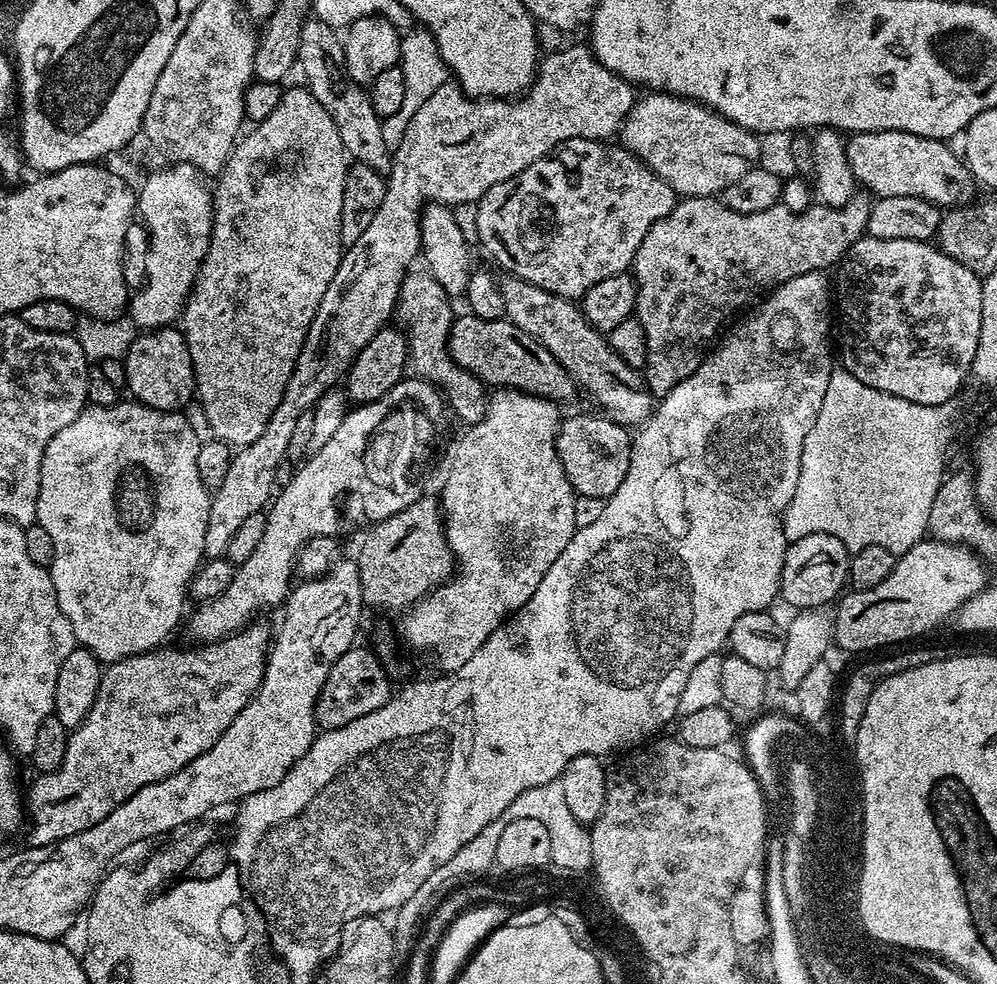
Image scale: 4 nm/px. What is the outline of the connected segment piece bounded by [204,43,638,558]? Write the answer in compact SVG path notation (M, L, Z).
M587 43L576 44L573 48L564 48L561 52L552 52L547 56L548 53L539 61L536 79L519 98L473 98L465 96L459 84L447 82L419 106L400 144L392 152L392 169L386 177L382 206L378 214L374 214L370 226L366 226L364 233L358 237L358 242L343 249L338 270L334 278L330 278L326 294L322 294L314 322L310 322L310 330L302 342L296 369L290 374L290 382L286 382L282 400L278 406L274 406L274 414L270 414L270 422L266 422L266 430L262 430L254 442L243 445L233 455L226 470L226 478L222 478L220 487L211 493L210 522L206 526L204 543L205 557L223 557L238 526L242 526L250 514L265 511L274 496L275 467L287 457L298 418L311 412L323 395L333 391L339 380L341 383L345 379L349 366L354 358L358 358L362 346L366 346L366 342L370 342L370 338L374 338L374 334L378 334L393 319L396 299L400 296L400 284L422 252L420 214L424 205L429 202L449 206L477 203L484 197L486 190L490 190L490 186L498 186L498 182L506 182L506 178L522 174L526 166L538 162L538 158L549 156L567 140L604 142L609 139L607 136L615 132L617 135L623 129L624 119L638 99L637 89L633 85L598 63Z

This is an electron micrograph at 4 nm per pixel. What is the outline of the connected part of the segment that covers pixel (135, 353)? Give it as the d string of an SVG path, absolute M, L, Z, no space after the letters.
M179 327L153 328L137 335L123 358L126 388L132 391L133 401L163 412L178 412L193 403L196 375L188 343Z

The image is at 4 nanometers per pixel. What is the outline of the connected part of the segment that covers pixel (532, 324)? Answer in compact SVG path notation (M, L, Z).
M515 274L503 277L500 280L500 289L504 299L504 316L511 320L514 326L518 326L518 330L526 330L526 334L530 334L530 338L542 342L542 346L546 346L546 350L550 350L550 354L554 354L554 358L558 358L558 362L562 362L562 366L572 375L572 379L576 381L577 385L583 391L585 388L596 399L596 404L600 407L597 409L603 415L607 416L609 420L613 420L615 424L625 426L643 425L644 421L651 417L654 411L654 397L651 392L646 390L643 375L626 362L622 362L622 358L618 358L618 354L608 344L607 335L597 330L573 301L562 298L558 294L550 294Z

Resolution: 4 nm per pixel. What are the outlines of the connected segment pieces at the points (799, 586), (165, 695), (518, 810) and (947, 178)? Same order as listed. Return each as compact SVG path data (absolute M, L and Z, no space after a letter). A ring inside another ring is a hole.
M811 532L791 541L782 562L779 599L785 600L792 610L820 610L826 606L823 604L831 605L845 591L849 583L849 559L848 547L830 534Z
M260 622L249 623L231 635L201 643L199 646L192 646L196 648L161 646L153 648L151 652L143 652L141 656L127 656L121 660L111 661L101 671L98 694L94 698L94 706L90 706L90 714L86 714L86 718L77 728L71 729L69 736L72 737L69 738L68 745L64 748L64 757L61 758L60 765L53 772L42 773L33 782L32 789L29 792L27 789L26 816L30 824L32 820L32 829L28 832L27 843L31 847L41 848L47 844L56 844L70 834L78 834L82 830L102 822L102 818L106 818L106 814L110 814L110 810L122 806L122 802L126 802L126 798L138 794L138 790L142 790L142 786L150 786L150 782L158 782L162 778L182 770L182 766L194 762L194 758L198 758L198 754L206 754L206 750L210 750L210 746L214 746L214 742L218 742L218 738L222 738L222 734L226 734L226 726L230 726L230 722L234 722L234 718L238 718L238 714L246 706L246 702L250 702L250 698L258 690L258 686L264 677L264 665L268 662L268 649L270 647L270 628L269 625L267 628L264 624L256 623Z
M553 782L527 788L525 792L518 794L518 798L514 798L514 802L510 802L510 806L506 806L506 810L502 810L502 814L498 814L498 818L494 818L494 822L482 826L481 832L475 838L470 838L470 842L466 842L466 846L462 846L462 850L458 850L458 854L454 854L454 858L450 858L450 862L434 869L426 878L426 882L422 882L422 886L418 886L418 891L411 898L406 898L406 902L402 902L400 908L395 909L394 935L397 949L411 949L412 945L416 943L416 937L420 935L424 923L430 918L430 914L434 914L434 910L438 910L442 898L455 892L457 888L461 887L462 882L471 881L473 878L487 877L484 875L496 868L498 838L502 838L502 830L507 824L518 822L518 818L535 818L538 822L542 822L542 826L546 826L546 830L550 833L550 864L553 869L556 867L561 868L564 872L585 871L586 873L591 869L591 831L582 822L578 822L578 818L574 818L574 814L570 814L570 806L562 794L560 783Z
M902 130L858 132L849 135L844 145L857 185L873 197L909 196L937 206L964 206L973 199L974 180L965 167L965 161L957 153L956 157L948 147L945 141L906 134Z

